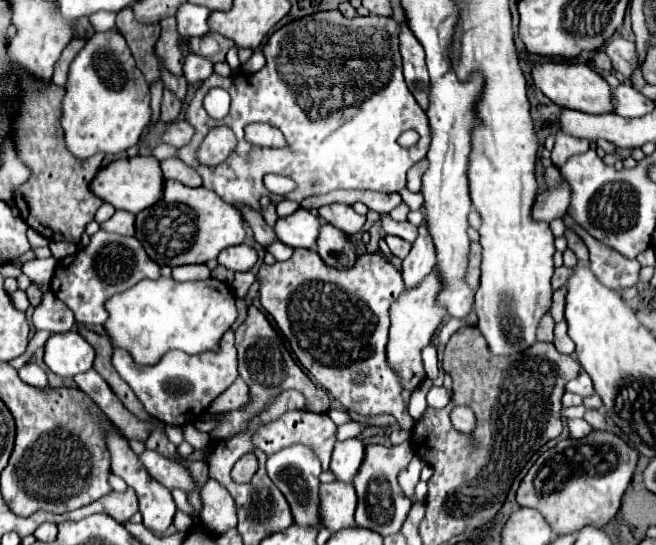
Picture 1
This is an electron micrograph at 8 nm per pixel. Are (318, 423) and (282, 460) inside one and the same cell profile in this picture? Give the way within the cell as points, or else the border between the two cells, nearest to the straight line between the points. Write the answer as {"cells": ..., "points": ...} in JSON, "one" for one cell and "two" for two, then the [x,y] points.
{"cells":"two","points":[[266,456],[290,444],[307,444],[317,453],[323,471]]}

